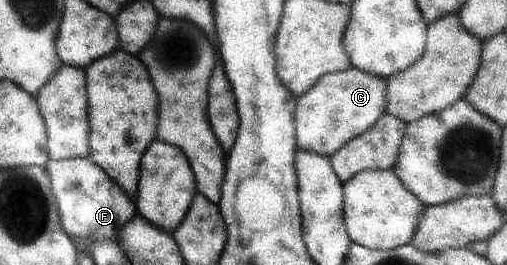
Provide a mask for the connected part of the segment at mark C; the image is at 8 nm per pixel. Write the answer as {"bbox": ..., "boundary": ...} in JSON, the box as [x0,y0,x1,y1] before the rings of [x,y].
{"bbox":[296,66,387,158],"boundary":[[[354,66],[322,76],[308,93],[296,97],[297,148],[330,158],[338,149],[370,130],[387,108],[386,81]]]}

